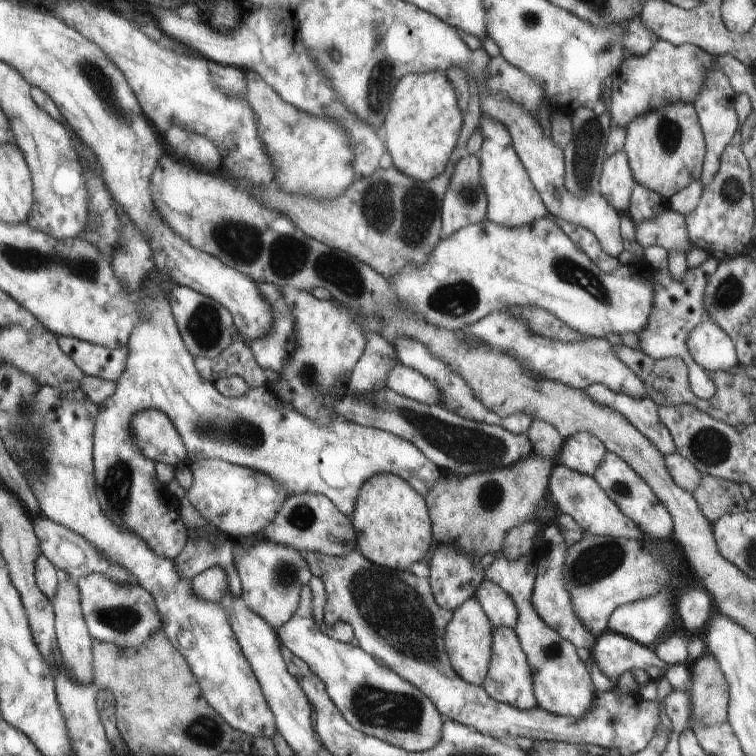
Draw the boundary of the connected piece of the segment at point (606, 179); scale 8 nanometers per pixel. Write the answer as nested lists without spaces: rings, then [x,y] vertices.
[[[615,152],[609,158],[605,158],[597,192],[617,210],[617,214],[629,212],[633,186],[635,186],[635,180],[633,180],[625,152]]]

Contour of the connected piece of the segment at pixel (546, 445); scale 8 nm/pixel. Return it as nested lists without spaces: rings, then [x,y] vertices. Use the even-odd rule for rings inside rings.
[[[533,420],[533,424],[527,430],[527,436],[531,440],[533,454],[539,454],[543,458],[557,458],[565,442],[565,438],[559,434],[559,430],[553,424],[541,420]]]

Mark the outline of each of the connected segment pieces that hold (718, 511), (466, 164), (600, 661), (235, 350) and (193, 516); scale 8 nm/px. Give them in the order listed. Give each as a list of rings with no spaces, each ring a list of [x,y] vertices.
[[[703,476],[693,496],[709,522],[715,522],[723,514],[743,514],[747,510],[747,502],[741,498],[741,486],[723,478]]]
[[[465,156],[463,160],[459,160],[455,164],[455,170],[449,178],[445,196],[443,196],[443,228],[441,228],[441,240],[449,238],[453,232],[469,226],[469,224],[477,224],[483,222],[487,218],[487,194],[485,194],[485,186],[481,186],[481,162],[479,156]]]
[[[605,630],[605,634],[599,640],[595,640],[591,648],[591,660],[611,680],[621,678],[621,674],[625,674],[631,668],[645,670],[649,666],[657,666],[663,672],[671,668],[669,664],[659,660],[655,652],[651,652],[647,646],[635,642],[633,638],[613,634],[609,630]]]
[[[245,340],[233,342],[233,346],[219,358],[197,358],[197,368],[201,376],[213,384],[225,376],[241,376],[251,388],[261,388],[269,386],[273,378],[273,372],[259,364],[253,348]]]
[[[187,498],[181,500],[181,514],[183,514],[185,522],[189,524],[189,528],[195,530],[195,532],[193,532],[195,536],[191,538],[189,546],[183,550],[183,554],[179,554],[179,556],[175,558],[175,564],[177,564],[179,572],[181,572],[181,578],[183,578],[183,580],[193,580],[193,578],[197,578],[199,574],[205,574],[207,570],[213,570],[213,568],[217,568],[217,566],[221,566],[221,568],[227,570],[229,574],[239,574],[239,568],[237,568],[237,562],[235,562],[235,544],[231,542],[231,538],[227,538],[223,532],[217,530],[217,526],[213,526],[211,522],[207,522],[207,520],[199,514],[199,510],[197,510]]]

